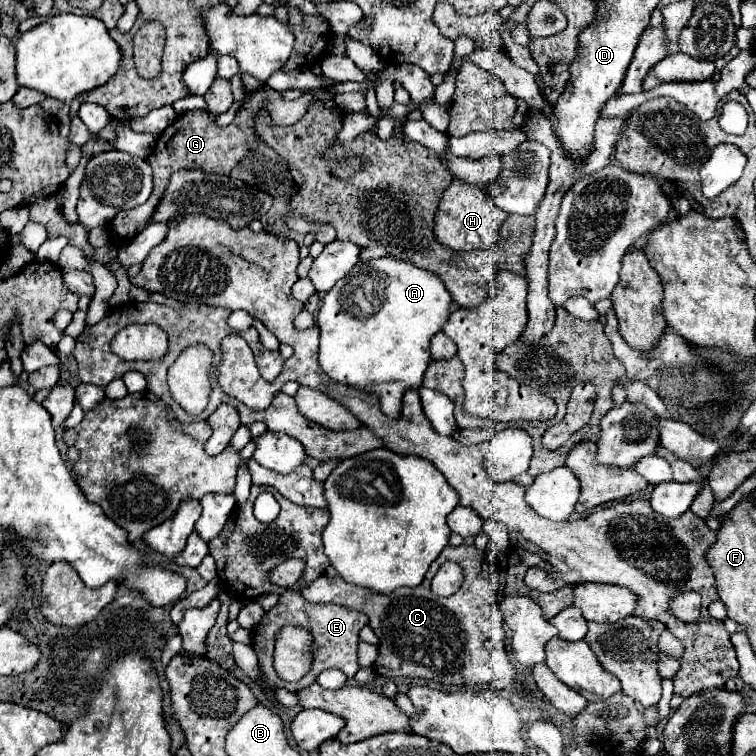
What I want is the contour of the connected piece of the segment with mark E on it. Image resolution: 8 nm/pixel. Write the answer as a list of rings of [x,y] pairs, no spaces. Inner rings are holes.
[[[282,593],[278,603],[264,613],[264,619],[260,625],[256,625],[254,629],[254,651],[258,655],[258,661],[260,661],[260,667],[262,667],[262,673],[264,673],[264,679],[268,685],[272,687],[284,687],[288,691],[298,691],[298,689],[304,689],[308,685],[312,685],[316,681],[316,677],[324,671],[324,669],[340,669],[348,675],[348,679],[352,679],[358,671],[358,657],[356,657],[356,649],[358,649],[358,633],[360,629],[368,625],[368,617],[356,609],[348,609],[348,607],[340,607],[340,605],[314,605],[314,603],[308,603],[300,593]],[[284,625],[300,625],[300,627],[306,627],[312,631],[314,635],[314,663],[312,663],[312,669],[310,669],[310,675],[306,675],[304,679],[300,679],[298,683],[288,683],[288,681],[282,681],[278,677],[278,673],[274,671],[272,667],[272,651],[274,651],[274,635],[280,631],[280,627]]]

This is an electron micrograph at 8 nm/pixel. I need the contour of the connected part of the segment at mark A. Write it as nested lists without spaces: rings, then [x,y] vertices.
[[[382,257],[364,265],[354,265],[352,271],[322,297],[316,319],[320,329],[318,363],[334,381],[378,397],[382,413],[398,419],[404,393],[422,387],[422,377],[430,363],[430,339],[442,331],[442,325],[448,321],[450,305],[452,299],[444,283],[434,277],[434,273],[426,273],[412,263]]]

